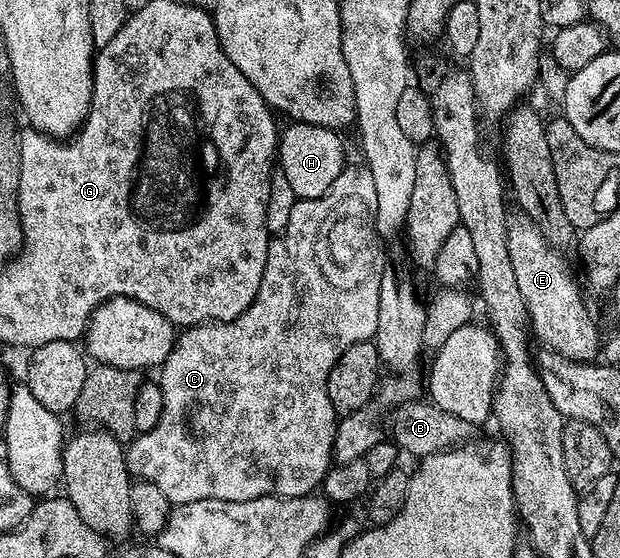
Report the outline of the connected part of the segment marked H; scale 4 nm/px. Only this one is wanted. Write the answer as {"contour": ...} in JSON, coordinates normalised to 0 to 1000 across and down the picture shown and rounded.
{"contour":[[[463,220],[453,231],[448,246],[448,271],[445,294],[452,312],[465,326],[476,357],[502,358],[516,355],[527,346],[529,333],[548,319],[552,303],[560,299],[558,265],[544,235],[523,226],[503,226],[502,222]]]}

